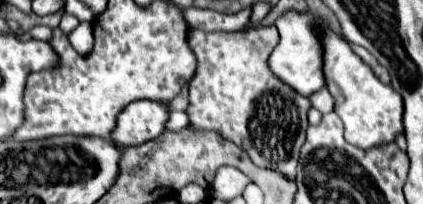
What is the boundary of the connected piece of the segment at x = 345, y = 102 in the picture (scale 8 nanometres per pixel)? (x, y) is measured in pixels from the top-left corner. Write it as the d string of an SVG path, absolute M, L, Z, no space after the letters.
M335 32L323 34L323 70L327 78L327 88L335 98L335 112L345 124L345 140L355 148L375 148L395 142L403 134L403 100L399 92L377 80L371 68L353 54L349 42Z

